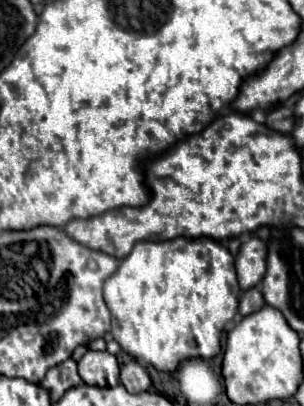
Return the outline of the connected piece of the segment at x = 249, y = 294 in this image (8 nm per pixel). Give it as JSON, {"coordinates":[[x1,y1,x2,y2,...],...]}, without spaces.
{"coordinates":[[258,287,242,291,242,295,240,295,240,315,242,317,248,315,248,313,258,311,262,305,264,305,264,297,262,297,262,293,260,293]]}

